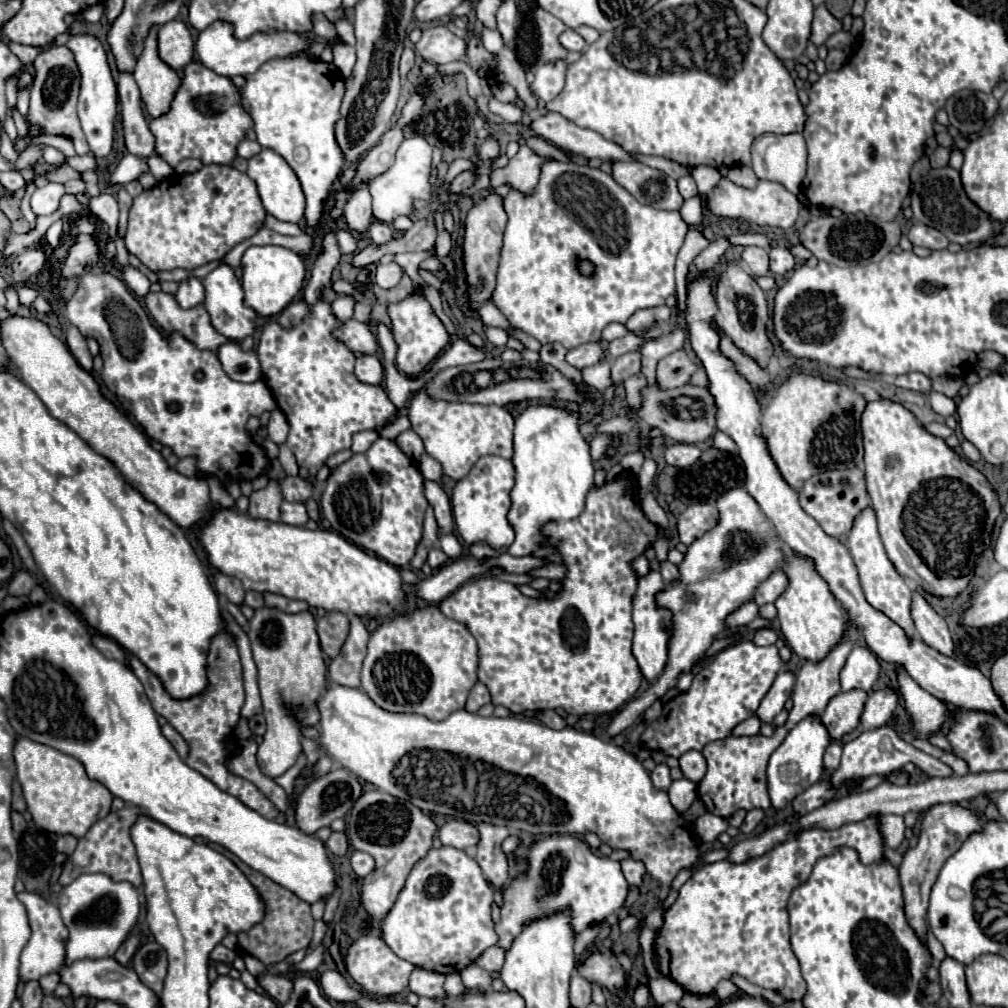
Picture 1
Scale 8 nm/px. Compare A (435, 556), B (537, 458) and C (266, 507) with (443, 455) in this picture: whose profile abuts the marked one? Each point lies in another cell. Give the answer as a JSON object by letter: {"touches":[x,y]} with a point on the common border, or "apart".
{"A":"apart","B":{"touches":[513,439]},"C":"apart"}

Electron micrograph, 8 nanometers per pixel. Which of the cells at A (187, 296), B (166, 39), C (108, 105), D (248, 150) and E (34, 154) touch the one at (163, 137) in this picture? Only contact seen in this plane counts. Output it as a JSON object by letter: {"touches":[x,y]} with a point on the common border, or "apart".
{"A":"apart","B":{"touches":[187,65]},"C":"apart","D":{"touches":[237,145]},"E":"apart"}

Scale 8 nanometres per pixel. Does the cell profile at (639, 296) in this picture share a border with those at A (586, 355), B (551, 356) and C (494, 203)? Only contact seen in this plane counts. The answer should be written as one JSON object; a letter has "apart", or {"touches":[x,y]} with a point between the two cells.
{"A":{"touches":[583,344]},"B":{"touches":[558,343]},"C":{"touches":[501,248]}}

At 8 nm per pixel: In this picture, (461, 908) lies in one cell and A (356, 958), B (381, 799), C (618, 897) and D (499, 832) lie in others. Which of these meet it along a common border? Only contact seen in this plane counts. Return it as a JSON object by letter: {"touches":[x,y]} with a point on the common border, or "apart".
{"A":{"touches":[393,951]},"B":{"touches":[403,887]},"C":{"touches":[496,934]},"D":{"touches":[482,871]}}

